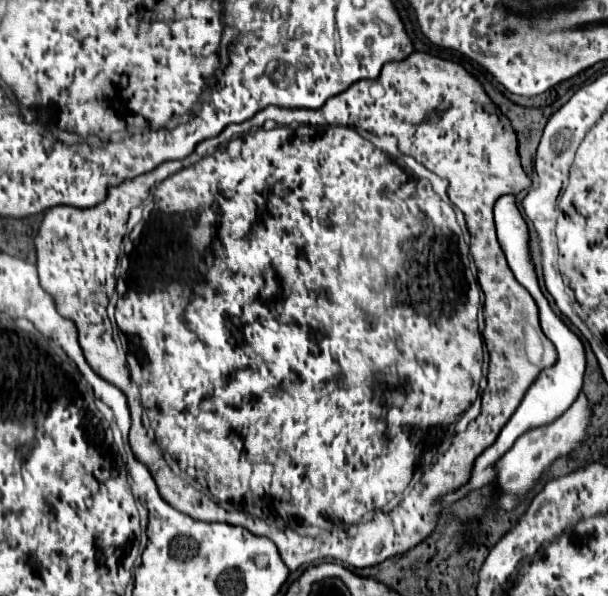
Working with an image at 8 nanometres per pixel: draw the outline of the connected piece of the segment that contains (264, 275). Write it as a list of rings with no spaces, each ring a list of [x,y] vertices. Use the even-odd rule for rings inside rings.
[[[412,52],[406,60],[386,64],[376,80],[354,82],[354,86],[350,86],[350,88],[344,90],[342,94],[330,98],[330,102],[326,102],[326,104],[322,106],[322,110],[282,110],[280,106],[266,106],[266,110],[260,110],[254,118],[250,118],[250,120],[246,122],[246,130],[252,130],[252,128],[261,129],[246,134],[246,132],[242,132],[242,124],[238,124],[238,134],[242,134],[242,138],[238,138],[238,134],[236,134],[236,136],[232,136],[232,138],[230,138],[228,142],[224,142],[224,144],[222,144],[222,134],[216,136],[216,138],[208,138],[206,142],[202,142],[202,144],[196,148],[196,152],[198,152],[198,154],[204,154],[204,156],[202,156],[202,158],[196,158],[194,152],[192,152],[192,154],[186,156],[186,158],[194,158],[194,162],[190,162],[190,164],[184,166],[184,168],[182,168],[182,160],[170,160],[170,162],[160,164],[156,170],[152,170],[152,172],[148,172],[148,174],[142,174],[142,176],[138,176],[138,178],[134,178],[134,180],[124,180],[124,182],[118,184],[118,186],[110,186],[110,188],[108,188],[108,196],[106,196],[104,202],[100,202],[100,206],[94,206],[94,208],[76,208],[76,206],[56,206],[56,208],[50,208],[48,214],[44,214],[44,220],[42,220],[42,224],[40,224],[40,228],[38,228],[38,234],[36,234],[36,238],[34,238],[36,254],[38,254],[36,270],[38,270],[40,286],[42,286],[48,294],[54,296],[60,316],[64,316],[64,318],[68,318],[68,320],[72,320],[72,322],[76,324],[80,346],[82,346],[84,356],[86,356],[88,364],[92,366],[92,370],[98,372],[98,374],[100,374],[104,380],[108,380],[110,384],[118,386],[118,388],[128,396],[128,404],[130,404],[132,418],[134,418],[134,426],[130,428],[130,446],[132,446],[132,450],[134,450],[134,456],[150,468],[150,472],[152,472],[152,476],[154,476],[154,480],[156,480],[156,484],[158,484],[158,490],[160,490],[162,498],[166,498],[168,504],[172,504],[176,510],[180,510],[180,512],[192,516],[194,520],[204,520],[204,522],[226,522],[226,524],[242,526],[242,528],[250,530],[250,532],[256,534],[256,536],[266,536],[266,538],[270,538],[270,540],[276,544],[276,548],[278,548],[278,552],[280,552],[284,564],[290,568],[290,572],[296,572],[296,570],[298,570],[300,566],[304,566],[304,564],[314,564],[314,562],[322,562],[322,560],[334,560],[334,562],[342,562],[342,564],[348,564],[348,566],[354,566],[354,568],[374,566],[374,564],[384,562],[384,560],[390,558],[390,556],[396,556],[396,554],[408,552],[408,550],[414,548],[418,542],[422,542],[422,540],[426,538],[426,534],[430,534],[430,532],[434,530],[436,520],[438,520],[438,512],[440,512],[440,508],[436,506],[436,500],[438,500],[442,494],[446,494],[446,492],[450,492],[450,490],[456,490],[458,486],[466,484],[466,478],[468,478],[468,474],[470,474],[470,466],[474,466],[474,458],[478,458],[478,454],[482,454],[482,450],[486,450],[486,446],[490,446],[490,442],[494,442],[494,438],[498,438],[498,430],[502,430],[502,426],[510,420],[510,414],[514,414],[514,410],[518,408],[518,402],[522,400],[522,394],[526,394],[526,390],[530,388],[530,380],[534,380],[534,378],[542,372],[544,366],[552,366],[552,364],[556,362],[556,350],[554,350],[554,344],[544,336],[544,332],[542,332],[542,328],[540,328],[540,322],[538,322],[538,308],[534,306],[534,300],[530,298],[530,294],[526,294],[526,290],[522,290],[522,286],[516,282],[514,274],[510,274],[510,268],[508,268],[508,264],[506,264],[506,258],[504,258],[504,254],[502,254],[502,248],[500,248],[500,244],[498,244],[498,240],[496,240],[494,218],[492,218],[492,206],[494,206],[494,202],[496,202],[500,196],[504,196],[504,194],[518,194],[520,190],[528,188],[528,186],[530,186],[530,178],[524,174],[524,170],[522,170],[522,166],[520,166],[520,158],[518,158],[518,142],[516,142],[516,134],[514,134],[514,130],[512,130],[508,118],[504,118],[504,122],[502,122],[502,114],[500,114],[500,110],[498,110],[498,108],[492,104],[492,100],[486,96],[486,92],[482,90],[480,82],[478,82],[476,78],[472,78],[472,76],[470,76],[460,64],[450,62],[450,60],[442,60],[442,58],[438,58],[438,56],[430,56],[430,54],[426,54],[426,52]],[[266,120],[274,120],[276,124],[282,124],[282,126],[272,128],[272,130],[264,130],[262,124],[264,124]],[[294,122],[302,122],[302,124],[308,124],[308,126],[298,126],[298,130],[294,130],[294,128],[290,126],[290,124],[294,124]],[[358,130],[364,130],[364,132],[370,132],[370,134],[376,134],[376,136],[394,136],[394,138],[398,140],[398,148],[400,148],[400,152],[412,156],[412,158],[418,160],[422,166],[426,166],[430,172],[434,172],[434,174],[446,178],[446,180],[450,182],[448,196],[450,196],[450,200],[452,200],[452,204],[454,204],[454,209],[460,208],[460,210],[464,212],[466,222],[468,222],[467,231],[470,237],[469,241],[464,239],[463,231],[461,227],[458,226],[459,223],[454,222],[454,220],[450,218],[450,204],[446,204],[446,202],[444,202],[444,200],[432,190],[430,182],[424,180],[424,178],[422,178],[422,180],[416,178],[408,168],[402,168],[400,164],[396,164],[394,160],[390,160],[380,148],[376,148],[370,140],[366,140],[364,136],[360,136]],[[154,186],[156,186],[156,190],[154,190],[154,194],[152,194],[152,202],[148,202],[148,204],[144,206],[144,218],[142,218],[142,222],[130,232],[130,242],[132,242],[132,244],[130,244],[130,248],[128,248],[124,260],[120,262],[120,268],[118,268],[118,284],[116,284],[114,271],[119,263],[120,242],[123,241],[124,234],[126,234],[126,220],[128,220],[130,208],[140,206],[140,204],[150,196],[150,190],[152,190]],[[419,234],[422,236],[424,242],[428,242],[430,252],[436,252],[436,260],[440,260],[440,264],[442,264],[440,270],[442,270],[442,282],[444,282],[444,286],[446,286],[446,294],[444,294],[444,296],[446,296],[446,302],[444,302],[444,296],[436,296],[438,290],[436,290],[436,284],[432,284],[434,280],[438,280],[438,274],[434,274],[432,270],[426,272],[426,270],[428,270],[428,258],[414,258],[414,250],[416,250],[416,246],[418,246],[420,250],[426,248],[424,242],[418,244],[418,242],[420,242]],[[407,244],[414,244],[414,250],[410,250],[410,270],[406,270],[406,274],[410,274],[410,296],[408,296],[406,288],[402,288],[402,282],[400,282],[400,276],[398,276],[398,274],[402,274],[402,258],[409,257],[409,254],[404,249]],[[469,245],[470,250],[472,250],[472,256],[474,256],[474,262],[476,262],[478,282],[474,280],[474,276],[472,276],[472,272],[470,272],[470,268],[468,268],[468,254],[471,255],[469,253]],[[420,262],[424,262],[424,264],[422,264],[422,270],[424,270],[422,276],[420,276],[420,272],[418,272]],[[478,284],[480,284],[480,288],[482,288],[482,292],[484,292],[484,296],[486,296],[486,300],[484,300],[484,318],[486,318],[484,342],[486,342],[486,350],[488,350],[488,356],[490,356],[490,364],[488,364],[488,386],[486,386],[486,390],[484,390],[484,394],[482,394],[482,412],[478,414],[478,418],[472,420],[472,422],[468,424],[468,428],[466,428],[464,434],[456,434],[456,436],[454,436],[456,422],[462,418],[462,414],[472,406],[472,402],[474,402],[476,396],[478,396],[478,382],[480,382],[480,378],[482,378],[482,362],[484,362],[484,355],[486,354],[484,342],[482,342],[482,334],[480,334],[478,324],[476,324],[476,314],[478,314],[478,304],[480,304],[480,288],[478,288]],[[115,286],[116,290],[118,290],[118,296],[120,296],[120,298],[118,298],[118,304],[116,304],[116,324],[118,324],[118,328],[120,328],[120,330],[126,334],[126,338],[128,338],[128,364],[130,364],[130,370],[128,370],[126,362],[122,362],[120,356],[118,356],[118,350],[116,350],[116,344],[114,344],[114,338],[112,338],[112,324],[108,314],[106,314],[106,304],[108,304],[109,299],[115,293]],[[424,308],[446,308],[446,310],[440,312],[444,322],[440,322],[440,314],[430,314],[430,310],[424,310]],[[528,334],[534,334],[534,338],[530,338],[530,346],[514,346],[514,340],[528,340]],[[538,342],[542,344],[542,356],[540,356],[540,362],[534,362],[534,354],[538,354]],[[132,380],[134,380],[134,382],[138,384],[138,388],[140,388],[140,394],[142,394],[142,406],[144,406],[146,412],[148,412],[150,424],[152,424],[152,428],[154,428],[154,432],[156,432],[156,440],[154,440],[152,436],[148,436],[148,432],[146,432],[146,428],[144,428],[144,424],[142,424],[142,410],[140,410],[140,412],[136,410],[136,386],[134,386]],[[450,436],[454,436],[452,446],[450,446],[450,448],[448,448],[448,450],[446,450],[446,452],[444,452],[444,454],[442,454],[442,456],[440,456],[440,458],[438,458],[438,460],[436,460],[436,462],[434,462],[434,464],[422,474],[420,482],[414,484],[414,486],[410,488],[410,492],[402,494],[402,492],[406,490],[406,486],[410,484],[412,476],[414,476],[424,464],[430,464],[430,460],[434,458],[434,454],[436,454],[436,450],[438,450],[438,446],[440,446],[440,440],[442,440],[442,438],[450,438]],[[162,450],[166,450],[172,458],[178,460],[178,466],[182,468],[182,474],[172,472],[172,468],[170,468],[168,462],[164,460]],[[386,492],[388,492],[388,494],[394,492],[394,494],[398,494],[398,498],[392,498],[390,502],[386,502]]]

